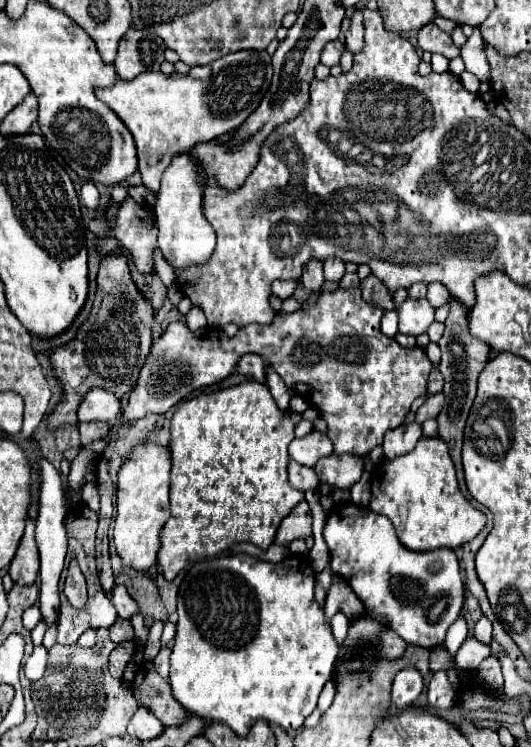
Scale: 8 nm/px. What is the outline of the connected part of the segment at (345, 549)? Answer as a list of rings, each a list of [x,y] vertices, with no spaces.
[[[353,503],[339,505],[329,513],[323,527],[323,537],[331,553],[331,569],[351,585],[351,589],[363,601],[369,617],[381,623],[387,621],[387,625],[409,645],[435,649],[445,641],[447,629],[461,615],[465,603],[465,583],[453,549],[435,549],[427,553],[409,551],[405,545],[399,543],[395,527],[387,517]]]

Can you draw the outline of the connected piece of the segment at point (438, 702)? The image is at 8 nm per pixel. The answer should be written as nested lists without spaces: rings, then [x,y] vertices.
[[[445,671],[433,673],[429,687],[427,687],[427,697],[435,709],[449,709],[455,703],[457,697],[455,697],[455,691],[453,691]]]

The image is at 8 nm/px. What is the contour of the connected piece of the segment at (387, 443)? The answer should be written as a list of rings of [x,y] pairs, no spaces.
[[[409,423],[409,425],[399,425],[397,429],[391,429],[385,433],[383,441],[383,451],[387,459],[405,455],[415,449],[417,441],[423,437],[421,425],[419,423]]]

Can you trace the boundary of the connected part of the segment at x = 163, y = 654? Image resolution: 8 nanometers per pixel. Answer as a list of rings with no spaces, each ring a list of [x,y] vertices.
[[[165,647],[159,651],[159,655],[153,659],[153,665],[157,669],[157,673],[163,677],[163,679],[169,679],[169,653],[171,649]]]

